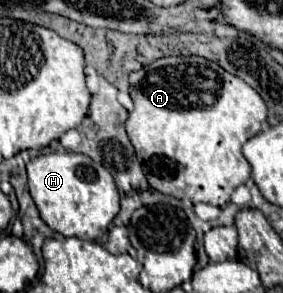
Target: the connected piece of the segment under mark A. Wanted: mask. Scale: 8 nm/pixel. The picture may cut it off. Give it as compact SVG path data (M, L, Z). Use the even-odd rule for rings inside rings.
M193 55L157 59L131 73L129 83L135 109L129 113L125 127L149 185L175 199L189 199L191 203L203 201L215 207L227 205L231 201L231 193L251 177L251 165L243 157L241 147L263 129L267 119L267 105L259 93L217 63Z

